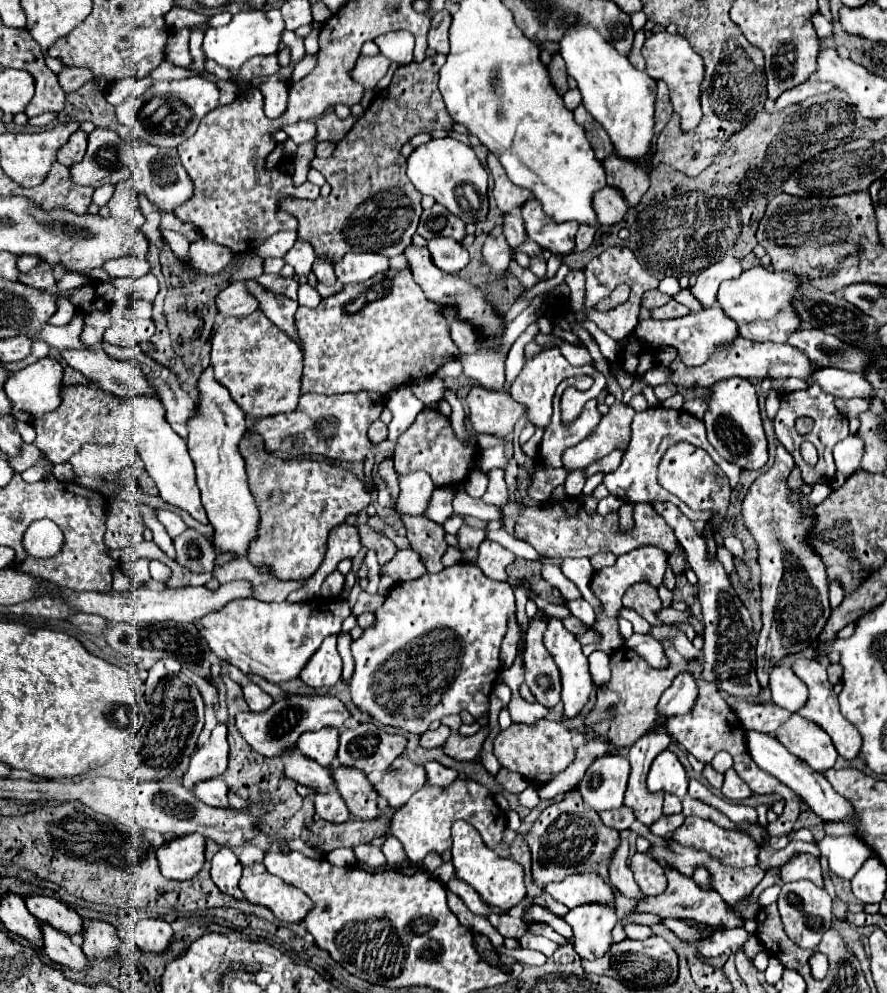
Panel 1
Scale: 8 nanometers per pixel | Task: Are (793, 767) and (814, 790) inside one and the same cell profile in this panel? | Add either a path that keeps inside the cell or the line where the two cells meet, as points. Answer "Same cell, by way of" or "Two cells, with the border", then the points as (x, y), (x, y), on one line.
Same cell, by way of (805, 775)

